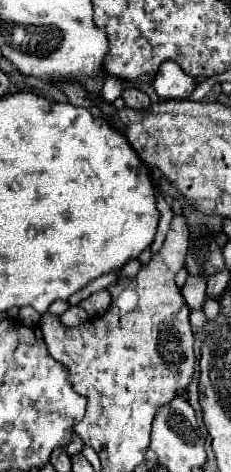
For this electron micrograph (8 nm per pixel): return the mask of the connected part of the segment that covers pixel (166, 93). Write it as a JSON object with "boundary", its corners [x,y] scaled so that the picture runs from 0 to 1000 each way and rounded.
{"boundary":[[[714,129],[662,167],[662,189],[697,210],[810,210],[844,189],[844,167],[801,159],[766,133]]]}

